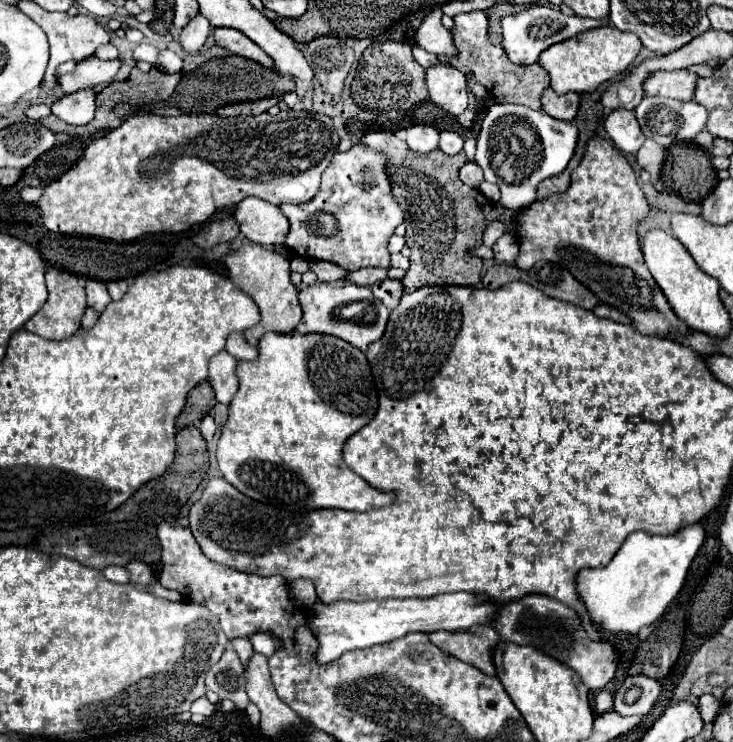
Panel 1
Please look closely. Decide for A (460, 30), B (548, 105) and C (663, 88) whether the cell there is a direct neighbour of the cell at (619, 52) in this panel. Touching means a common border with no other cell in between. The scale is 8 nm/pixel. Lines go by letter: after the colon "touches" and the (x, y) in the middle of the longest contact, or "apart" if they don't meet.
A: touches (546, 71)
B: touches (563, 93)
C: apart

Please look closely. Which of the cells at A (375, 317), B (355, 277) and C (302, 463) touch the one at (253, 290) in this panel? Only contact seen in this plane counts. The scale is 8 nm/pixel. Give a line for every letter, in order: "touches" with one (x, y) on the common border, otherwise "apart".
A: touches (301, 308)
B: apart
C: touches (276, 333)

